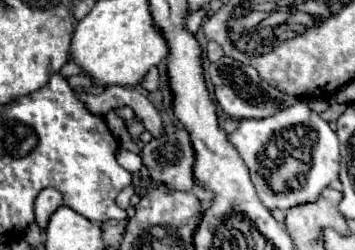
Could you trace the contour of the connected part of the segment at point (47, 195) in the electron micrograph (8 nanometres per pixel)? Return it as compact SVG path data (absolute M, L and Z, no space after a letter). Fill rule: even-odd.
M44 188L38 198L36 198L36 204L34 204L34 210L36 210L36 222L40 224L40 228L44 230L46 224L48 224L48 218L50 214L62 206L62 192L56 190L56 188Z

